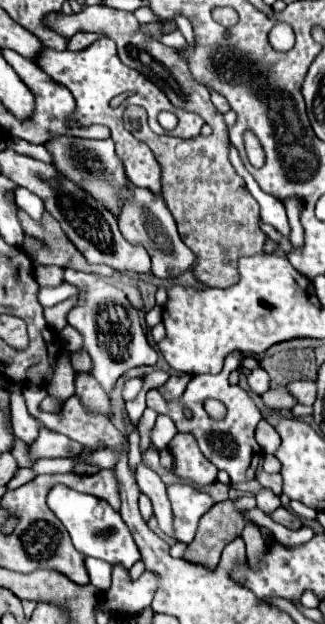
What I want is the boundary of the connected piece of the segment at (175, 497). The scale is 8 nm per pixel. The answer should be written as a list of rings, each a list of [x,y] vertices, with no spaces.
[[[184,482],[168,486],[168,496],[174,512],[176,540],[190,544],[190,540],[194,540],[196,536],[200,518],[212,508],[214,500],[206,492]]]

